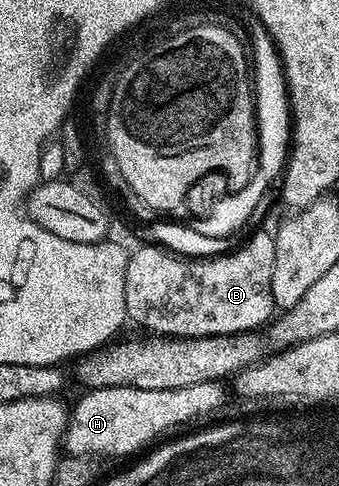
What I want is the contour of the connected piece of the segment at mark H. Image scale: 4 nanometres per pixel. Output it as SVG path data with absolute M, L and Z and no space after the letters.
M208 381L207 383L194 383L192 387L179 387L171 391L143 391L139 387L103 387L102 389L91 389L82 392L77 406L72 406L69 414L69 425L65 428L63 438L63 449L66 454L75 457L129 457L132 453L140 454L144 445L152 446L158 439L164 438L168 429L176 425L185 425L188 421L197 421L216 409L225 405L226 386L219 381Z

